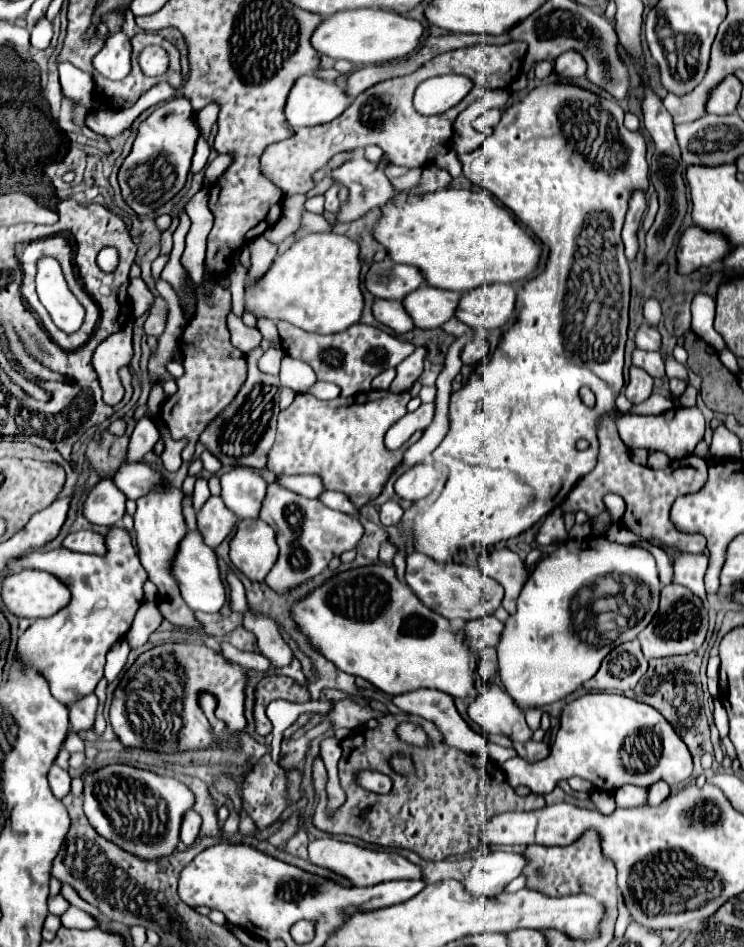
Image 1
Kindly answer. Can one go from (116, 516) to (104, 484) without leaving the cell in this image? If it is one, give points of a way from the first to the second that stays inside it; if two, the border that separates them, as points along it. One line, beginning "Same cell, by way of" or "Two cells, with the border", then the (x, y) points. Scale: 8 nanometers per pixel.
Same cell, by way of (119, 514)

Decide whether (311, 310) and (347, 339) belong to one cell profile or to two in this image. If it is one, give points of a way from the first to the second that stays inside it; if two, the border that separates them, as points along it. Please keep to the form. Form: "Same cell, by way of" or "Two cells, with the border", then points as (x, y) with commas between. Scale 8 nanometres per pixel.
Two cells, with the border (277, 323), (279, 321), (289, 322), (292, 326), (301, 328), (306, 332), (323, 335), (342, 332), (342, 330), (347, 330), (352, 324), (359, 323)

